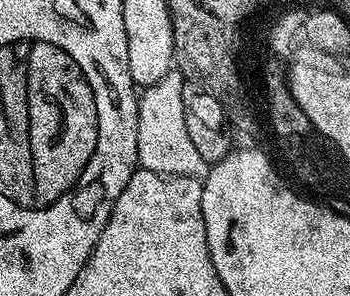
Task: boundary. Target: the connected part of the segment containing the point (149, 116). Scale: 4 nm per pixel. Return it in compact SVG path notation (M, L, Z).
M177 69L171 71L156 85L145 88L138 97L138 167L143 171L175 175L176 177L192 177L205 180L211 164L200 157L188 134L188 125L184 125L184 109L188 95L182 92L184 78Z

